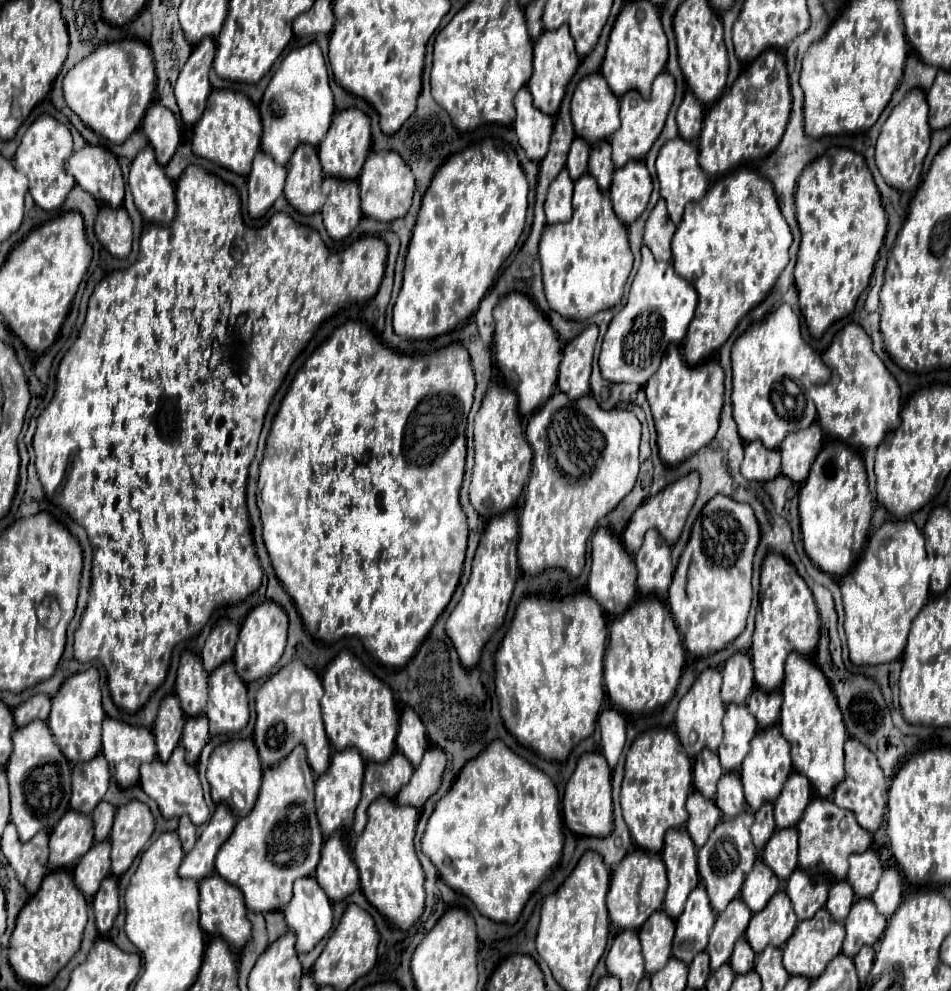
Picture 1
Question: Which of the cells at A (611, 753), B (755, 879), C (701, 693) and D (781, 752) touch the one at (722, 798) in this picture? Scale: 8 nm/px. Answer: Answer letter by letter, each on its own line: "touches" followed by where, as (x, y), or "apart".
A: apart
B: apart
C: apart
D: touches (743, 790)

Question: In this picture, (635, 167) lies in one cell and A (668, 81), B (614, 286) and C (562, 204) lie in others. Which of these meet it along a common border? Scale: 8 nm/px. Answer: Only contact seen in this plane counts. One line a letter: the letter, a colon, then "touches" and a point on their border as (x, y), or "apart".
A: touches (628, 162)
B: touches (614, 210)
C: apart

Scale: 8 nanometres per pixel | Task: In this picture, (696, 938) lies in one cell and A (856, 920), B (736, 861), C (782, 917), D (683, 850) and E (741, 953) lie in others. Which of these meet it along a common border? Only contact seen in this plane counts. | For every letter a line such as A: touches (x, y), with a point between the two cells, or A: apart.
A: apart
B: touches (708, 897)
C: apart
D: touches (685, 901)
E: apart

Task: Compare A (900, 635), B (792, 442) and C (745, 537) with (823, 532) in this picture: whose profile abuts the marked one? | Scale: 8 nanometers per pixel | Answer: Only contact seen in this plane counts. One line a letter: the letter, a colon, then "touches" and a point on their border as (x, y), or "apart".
A: touches (858, 560)
B: touches (812, 462)
C: apart

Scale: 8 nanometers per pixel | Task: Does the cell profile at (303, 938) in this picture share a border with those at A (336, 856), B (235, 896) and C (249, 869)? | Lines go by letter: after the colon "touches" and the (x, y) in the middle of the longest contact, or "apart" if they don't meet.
A: touches (323, 888)
B: apart
C: touches (292, 888)

